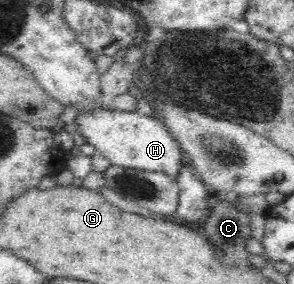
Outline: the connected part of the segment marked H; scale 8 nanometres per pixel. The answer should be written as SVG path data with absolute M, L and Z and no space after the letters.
M101 107L91 112L79 112L75 122L72 130L82 133L86 142L108 158L111 165L162 172L176 180L181 166L187 161L177 141L154 116L142 115L136 110L127 112Z

